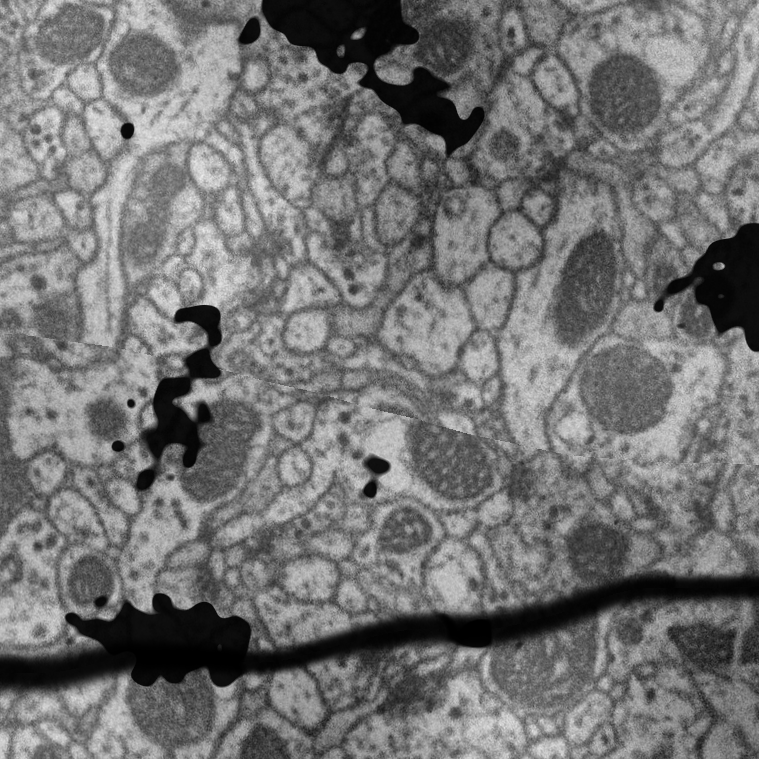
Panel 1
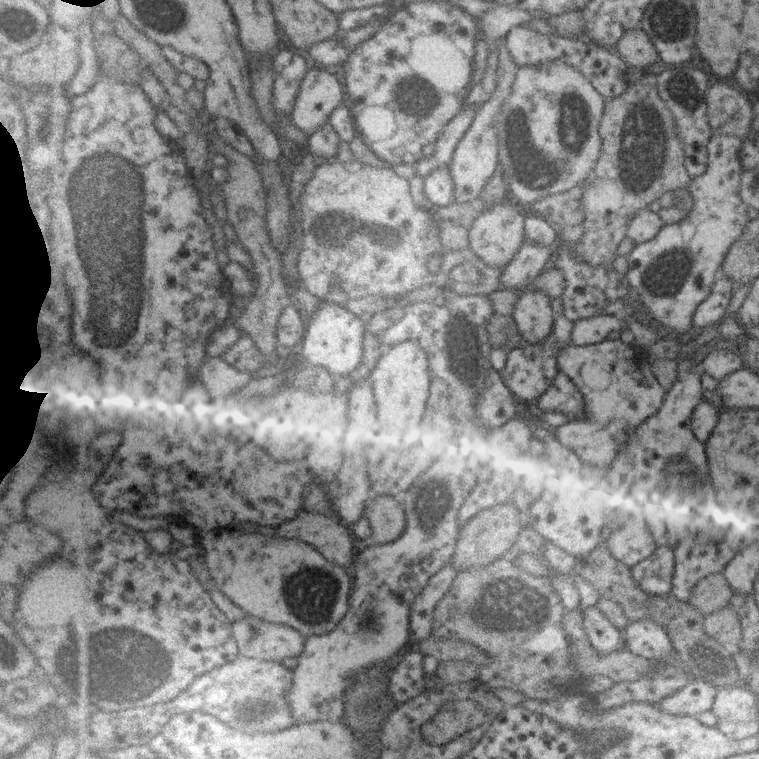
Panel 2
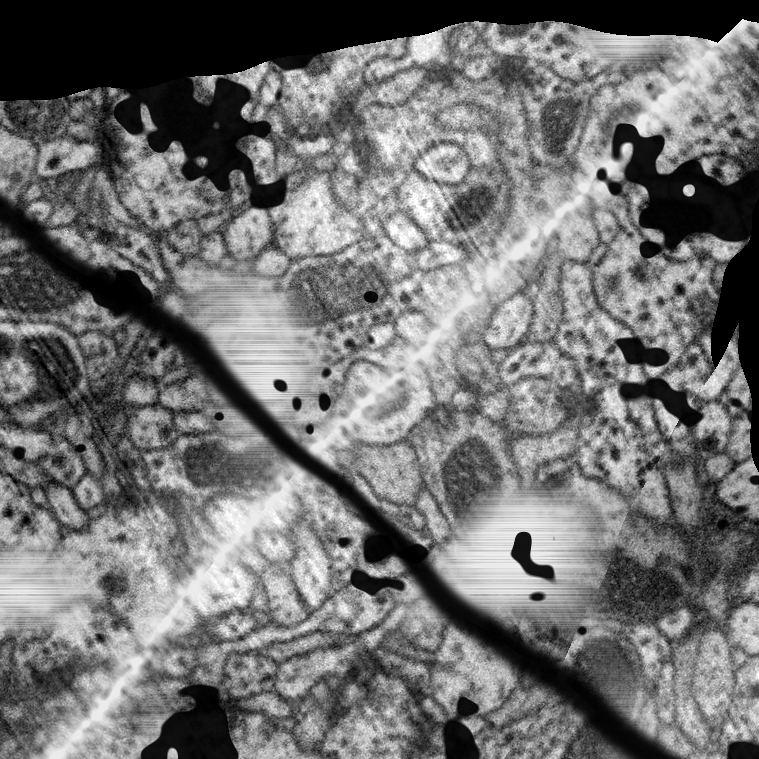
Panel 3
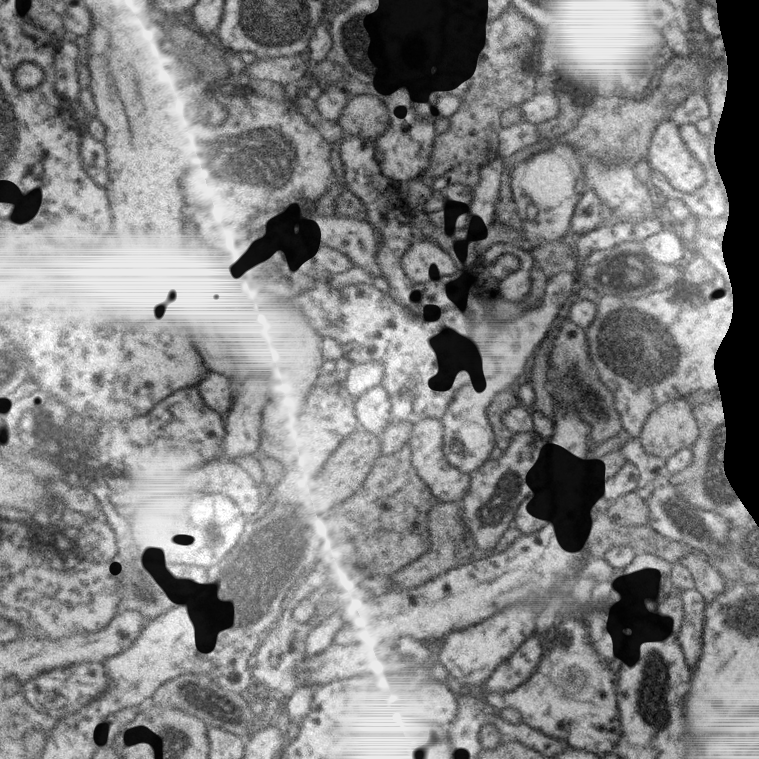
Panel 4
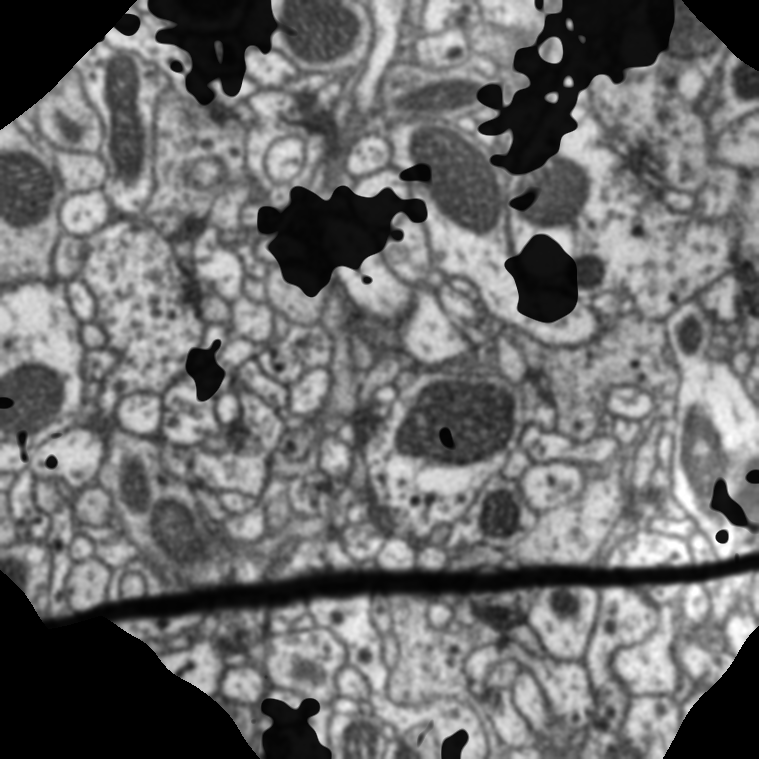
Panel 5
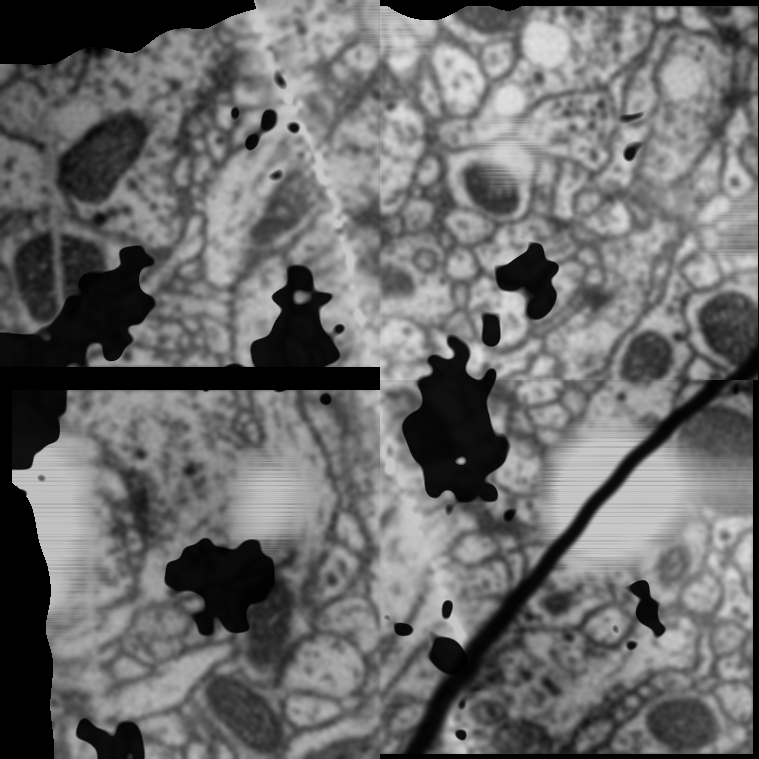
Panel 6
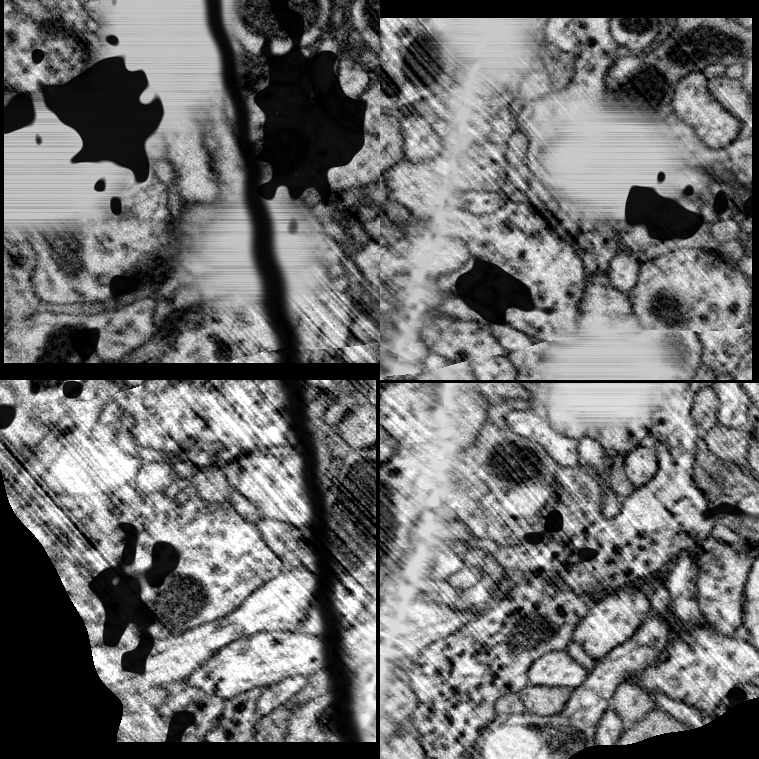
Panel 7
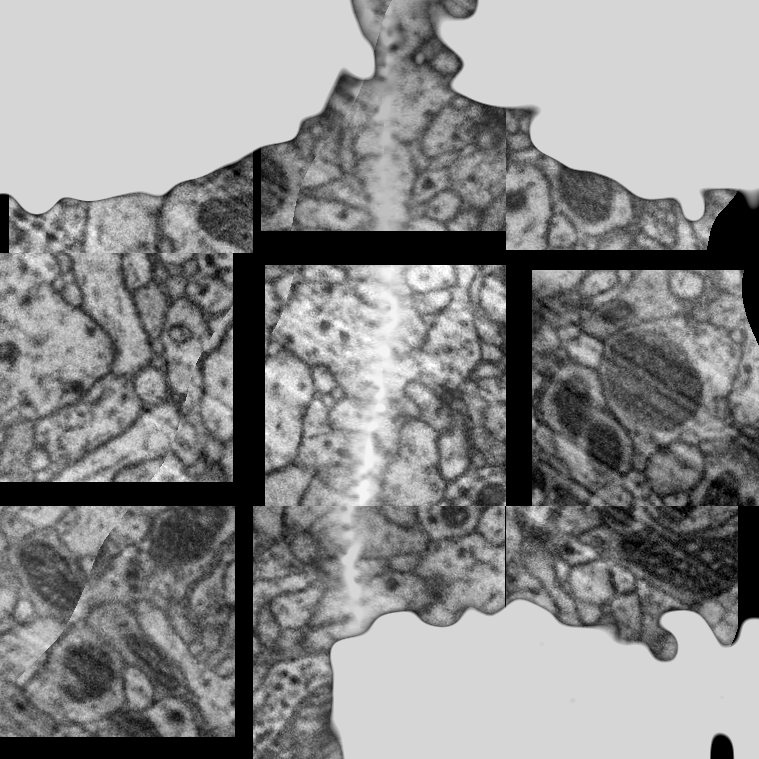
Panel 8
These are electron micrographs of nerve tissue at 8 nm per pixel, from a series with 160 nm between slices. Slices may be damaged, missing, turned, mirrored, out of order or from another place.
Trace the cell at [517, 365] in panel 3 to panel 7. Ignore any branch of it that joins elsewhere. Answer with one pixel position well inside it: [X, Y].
[593, 458]

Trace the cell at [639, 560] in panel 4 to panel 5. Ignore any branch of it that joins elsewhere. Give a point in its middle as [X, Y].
[1, 456]

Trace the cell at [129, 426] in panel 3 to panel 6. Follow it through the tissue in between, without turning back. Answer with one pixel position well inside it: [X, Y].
[468, 228]

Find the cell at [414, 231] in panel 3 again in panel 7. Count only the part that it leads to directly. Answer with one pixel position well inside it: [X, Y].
[734, 402]

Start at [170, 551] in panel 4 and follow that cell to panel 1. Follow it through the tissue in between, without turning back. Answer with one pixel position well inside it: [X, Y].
[513, 240]

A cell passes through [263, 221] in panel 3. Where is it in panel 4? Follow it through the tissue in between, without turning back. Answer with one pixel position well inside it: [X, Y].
[665, 248]

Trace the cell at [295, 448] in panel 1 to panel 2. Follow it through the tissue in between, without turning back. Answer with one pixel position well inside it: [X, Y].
[529, 372]

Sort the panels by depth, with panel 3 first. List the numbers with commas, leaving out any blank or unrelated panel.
3, 2, 7, 4, 8, 6, 5, 1

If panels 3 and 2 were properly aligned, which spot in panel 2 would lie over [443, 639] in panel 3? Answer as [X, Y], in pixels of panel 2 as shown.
[287, 535]

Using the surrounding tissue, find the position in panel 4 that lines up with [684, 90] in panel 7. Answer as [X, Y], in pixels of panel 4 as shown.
[668, 131]

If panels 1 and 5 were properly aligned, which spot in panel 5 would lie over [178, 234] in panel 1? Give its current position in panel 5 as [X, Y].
[178, 474]

